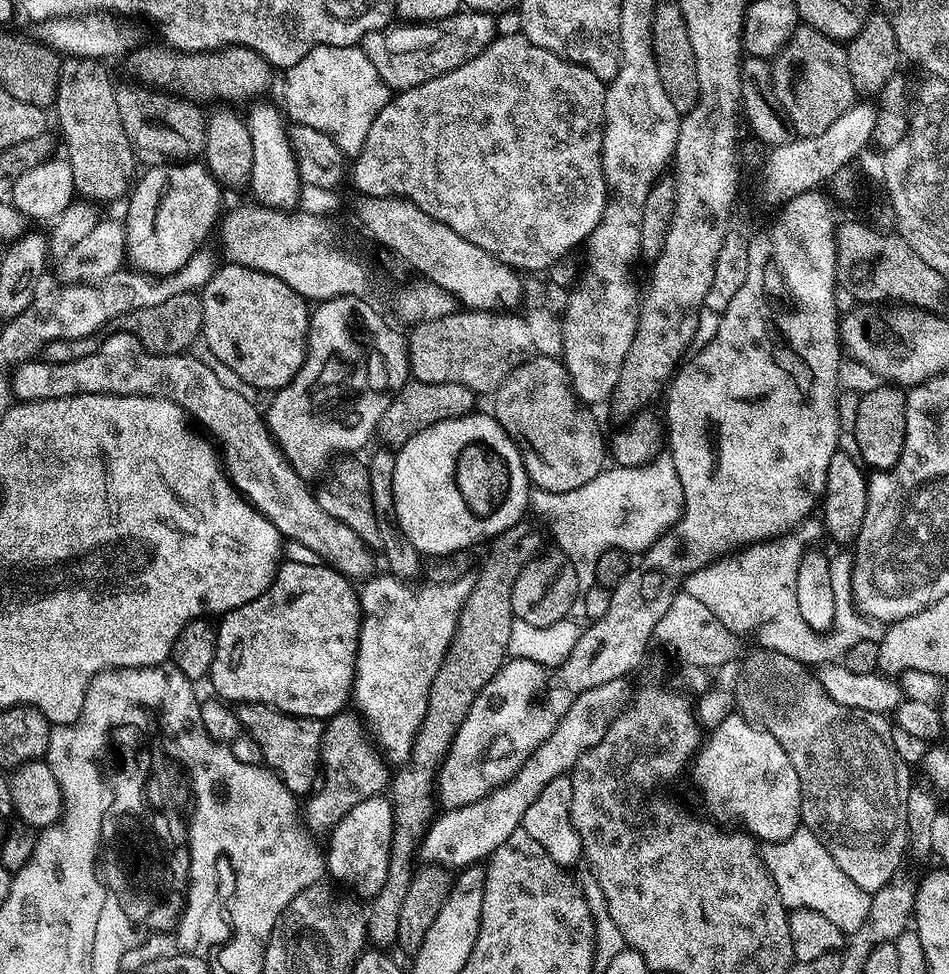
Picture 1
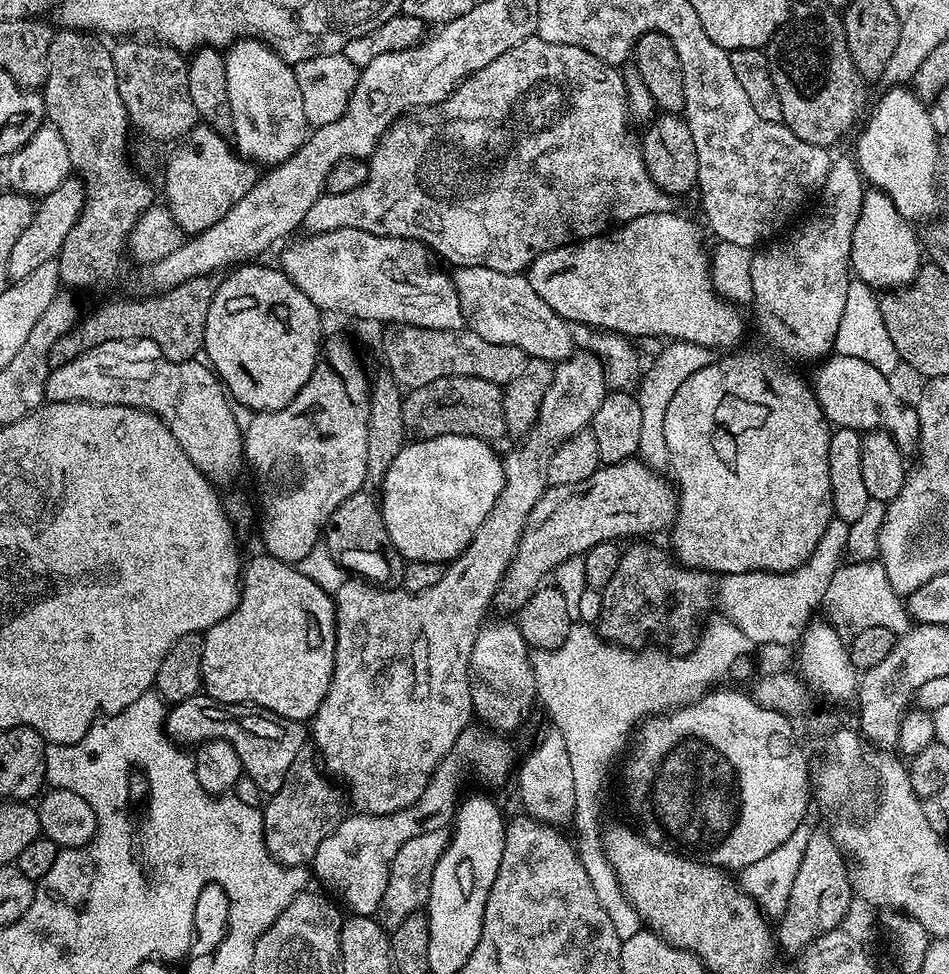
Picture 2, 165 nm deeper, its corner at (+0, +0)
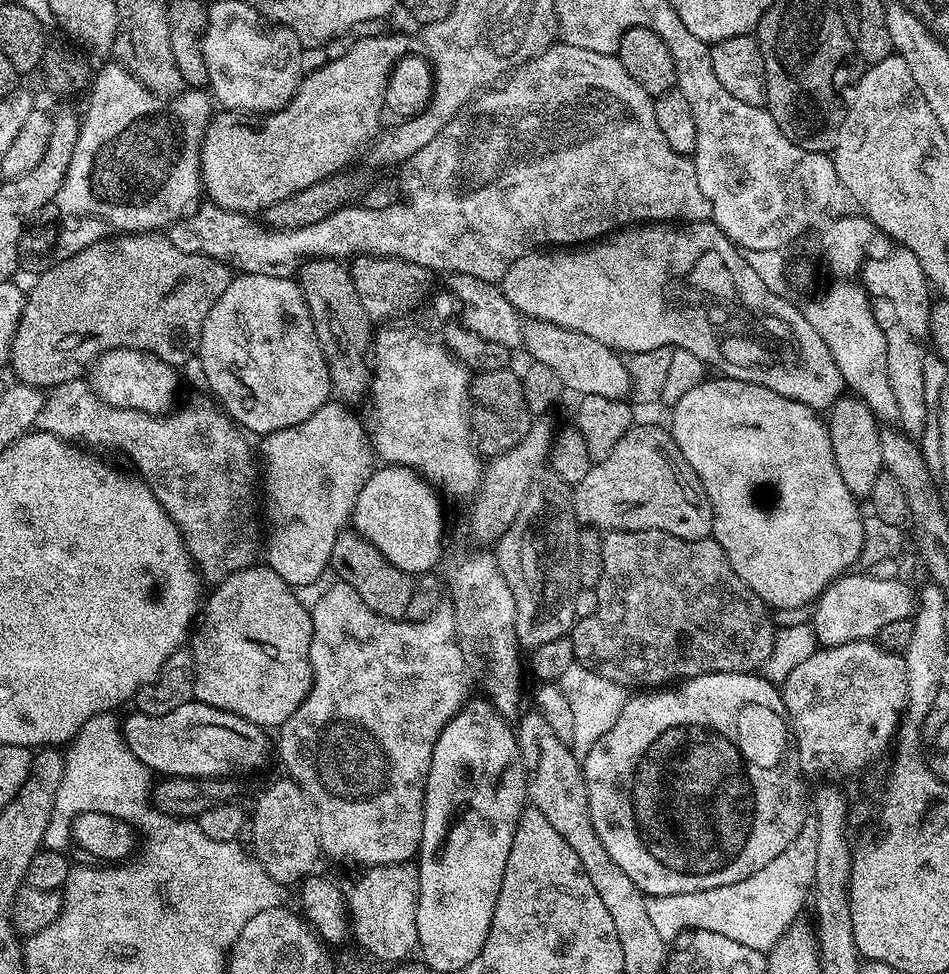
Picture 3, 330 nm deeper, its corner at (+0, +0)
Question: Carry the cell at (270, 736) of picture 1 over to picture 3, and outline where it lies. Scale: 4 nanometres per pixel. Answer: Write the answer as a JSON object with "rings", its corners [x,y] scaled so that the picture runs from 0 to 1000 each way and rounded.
{"rings":[[[203,717],[188,729],[179,729],[179,733],[170,735],[152,735],[140,730],[139,735],[130,736],[129,751],[133,766],[152,783],[156,792],[173,799],[203,799],[202,797],[253,797],[256,793],[270,793],[282,784],[282,775],[288,775],[289,764],[282,761],[283,753],[273,747],[268,741],[255,737],[251,733],[242,733],[238,729],[230,729],[226,725],[212,723]]]}

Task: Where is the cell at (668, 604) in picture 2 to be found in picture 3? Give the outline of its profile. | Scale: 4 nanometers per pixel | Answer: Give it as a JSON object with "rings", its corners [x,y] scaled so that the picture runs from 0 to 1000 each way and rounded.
{"rings":[[[672,544],[661,549],[638,545],[635,551],[638,564],[646,563],[649,571],[638,569],[634,573],[634,593],[627,604],[628,628],[603,642],[601,656],[610,685],[621,686],[663,708],[675,704],[691,708],[695,706],[691,698],[704,704],[758,690],[796,691],[804,683],[819,650],[809,633],[811,625],[773,589],[754,553],[720,554],[693,544]]]}

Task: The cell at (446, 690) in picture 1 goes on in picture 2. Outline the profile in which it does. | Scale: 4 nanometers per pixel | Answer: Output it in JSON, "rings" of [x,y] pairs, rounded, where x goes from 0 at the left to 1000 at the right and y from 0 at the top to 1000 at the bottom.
{"rings":[[[673,470],[656,472],[650,476],[639,476],[629,480],[622,491],[604,497],[583,497],[574,500],[571,511],[563,515],[563,524],[554,532],[554,540],[546,556],[546,563],[537,577],[529,598],[523,606],[521,613],[522,623],[527,623],[531,630],[547,629],[550,622],[565,609],[566,604],[574,599],[573,595],[585,588],[592,577],[606,571],[614,572],[630,556],[640,554],[649,556],[652,550],[666,550],[662,552],[679,552],[682,546],[695,546],[705,541],[712,533],[712,518],[714,505],[707,496],[699,493],[694,484],[688,483]]]}

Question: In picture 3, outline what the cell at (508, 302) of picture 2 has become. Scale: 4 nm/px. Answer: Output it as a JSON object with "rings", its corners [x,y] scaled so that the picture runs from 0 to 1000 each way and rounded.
{"rings":[[[556,326],[550,333],[550,349],[554,357],[556,353],[556,366],[562,371],[580,376],[599,402],[607,402],[611,407],[634,405],[634,409],[648,411],[663,403],[659,371],[646,358],[634,351],[626,351],[626,347],[617,347],[617,343],[609,343],[609,339],[596,339],[584,331]]]}

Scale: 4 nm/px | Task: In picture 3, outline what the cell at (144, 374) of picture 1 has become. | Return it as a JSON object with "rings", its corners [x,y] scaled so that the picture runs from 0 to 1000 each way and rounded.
{"rings":[[[121,357],[110,361],[95,379],[97,401],[121,419],[145,421],[159,427],[172,427],[182,422],[181,414],[185,411],[185,401],[190,398],[190,390],[185,387],[187,379],[182,375],[171,372],[159,361],[143,360],[140,357]]]}

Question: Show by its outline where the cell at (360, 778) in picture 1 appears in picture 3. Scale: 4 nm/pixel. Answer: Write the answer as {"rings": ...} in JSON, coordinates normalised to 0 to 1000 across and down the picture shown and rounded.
{"rings":[[[298,800],[289,802],[271,819],[270,831],[263,834],[263,871],[280,897],[285,897],[285,901],[300,910],[312,910],[332,892],[329,890],[332,889],[333,882],[339,879],[339,872],[331,838],[319,811],[311,801]]]}

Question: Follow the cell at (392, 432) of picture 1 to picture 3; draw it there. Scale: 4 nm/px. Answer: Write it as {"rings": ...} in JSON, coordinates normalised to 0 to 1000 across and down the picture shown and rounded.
{"rings":[[[535,378],[519,382],[503,382],[493,395],[495,408],[495,439],[499,445],[499,460],[507,469],[526,468],[537,462],[558,441],[563,433],[562,420],[556,419],[551,407],[549,387]]]}

